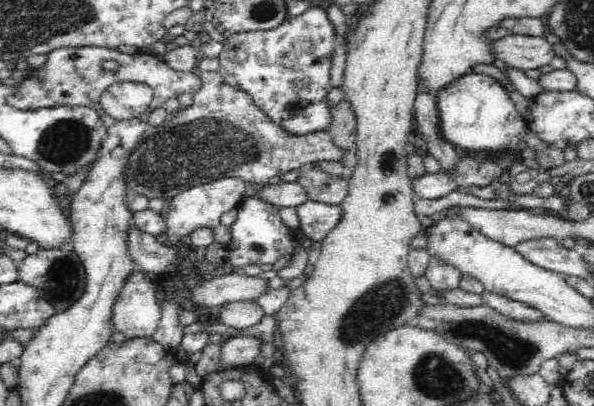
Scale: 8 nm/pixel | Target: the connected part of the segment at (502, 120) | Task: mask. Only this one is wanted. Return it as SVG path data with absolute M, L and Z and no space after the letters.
M468 74L453 81L447 89L436 96L438 103L438 121L440 131L446 141L462 150L472 150L472 153L491 155L500 151L518 149L518 143L524 141L524 116L516 109L510 100L507 90L488 74Z

